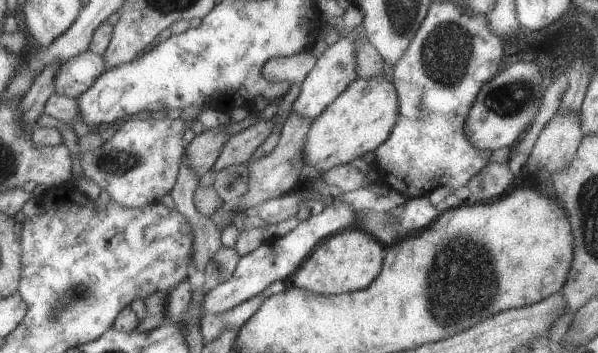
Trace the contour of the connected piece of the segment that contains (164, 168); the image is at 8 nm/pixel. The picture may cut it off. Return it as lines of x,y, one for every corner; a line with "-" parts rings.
203,109
192,121
184,121
179,117
123,121
121,128
101,148
80,150
78,155
83,175
96,182
101,190
107,190
121,206
137,208
160,201
176,183
187,145
183,133
187,128
193,128
193,121
196,120
212,128
229,125
232,119
229,112

